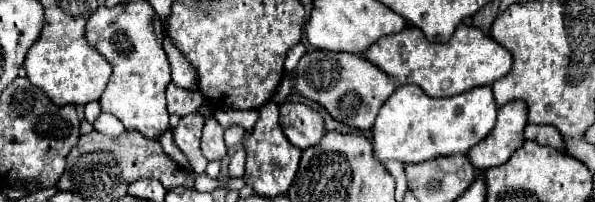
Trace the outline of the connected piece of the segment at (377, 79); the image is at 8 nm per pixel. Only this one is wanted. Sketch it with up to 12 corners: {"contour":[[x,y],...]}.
{"contour":[[316,49],[272,99],[298,93],[370,129],[396,83],[360,55]]}

